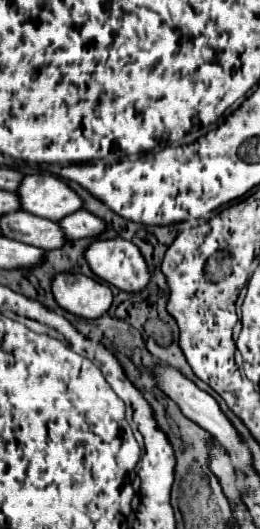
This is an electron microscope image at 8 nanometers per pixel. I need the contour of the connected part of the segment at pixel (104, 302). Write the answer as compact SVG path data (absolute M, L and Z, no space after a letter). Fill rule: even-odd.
M58 273L52 281L52 293L62 309L86 319L106 315L114 301L112 289L106 283L82 273Z

